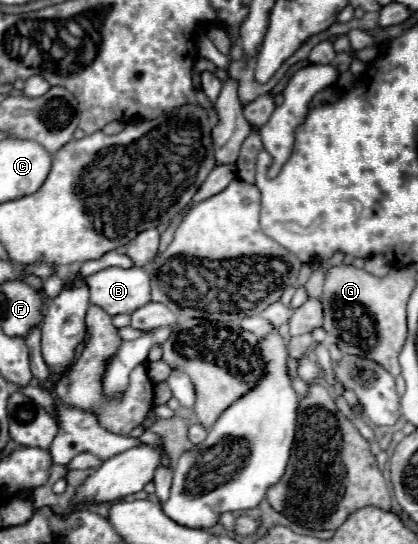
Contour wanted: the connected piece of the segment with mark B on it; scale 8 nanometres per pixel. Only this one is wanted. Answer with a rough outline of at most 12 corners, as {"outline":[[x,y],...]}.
{"outline":[[104,268],[84,278],[90,304],[110,316],[150,302],[144,268]]}

